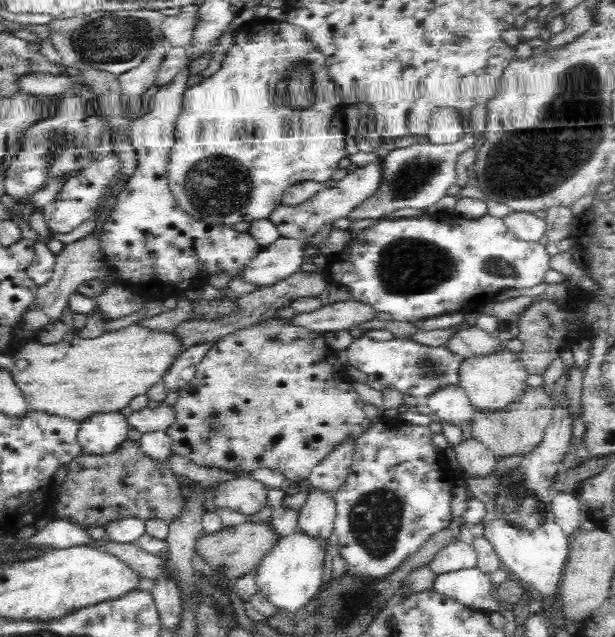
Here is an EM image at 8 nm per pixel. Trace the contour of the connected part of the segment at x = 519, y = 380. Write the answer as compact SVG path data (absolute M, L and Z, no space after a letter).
M505 343L505 351L498 353L498 355L488 355L488 357L470 357L462 359L462 365L459 369L459 383L458 385L465 391L470 403L477 409L482 411L484 415L502 413L506 407L514 405L529 386L526 384L529 373L520 363L518 354L508 352L507 343Z

